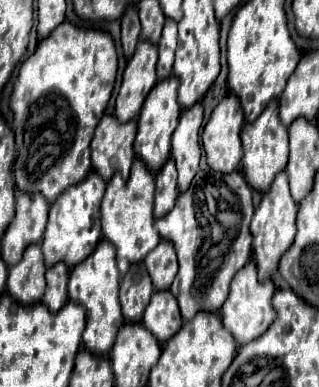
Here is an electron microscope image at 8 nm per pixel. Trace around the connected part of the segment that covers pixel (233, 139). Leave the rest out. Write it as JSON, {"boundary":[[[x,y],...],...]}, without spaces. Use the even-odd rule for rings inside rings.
{"boundary":[[[226,95],[212,111],[204,131],[202,145],[208,165],[216,171],[230,173],[242,161],[240,129],[244,125],[244,113],[236,95]]]}

